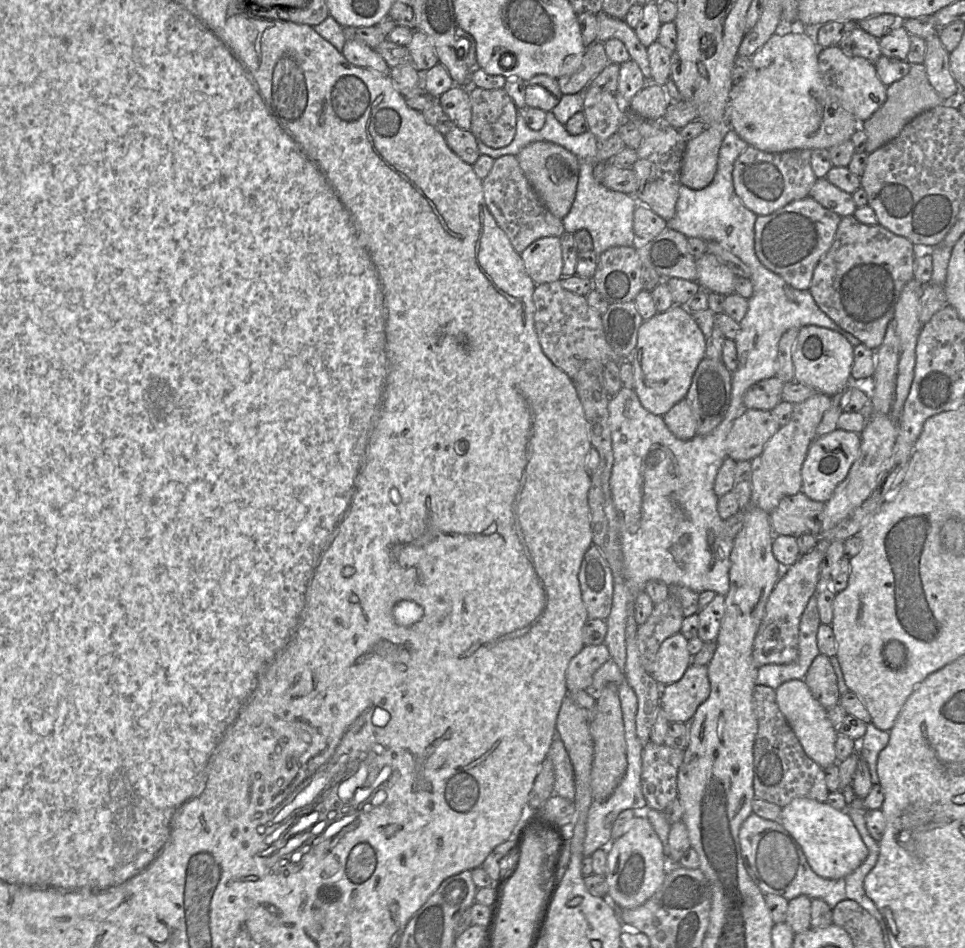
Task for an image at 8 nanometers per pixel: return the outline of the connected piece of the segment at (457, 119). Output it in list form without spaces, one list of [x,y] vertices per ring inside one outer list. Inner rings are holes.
[[[453,85],[437,99],[455,126],[464,130],[471,129],[471,101],[467,88]]]

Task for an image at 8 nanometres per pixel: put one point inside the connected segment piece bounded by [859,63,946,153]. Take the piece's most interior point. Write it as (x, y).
(912, 95)

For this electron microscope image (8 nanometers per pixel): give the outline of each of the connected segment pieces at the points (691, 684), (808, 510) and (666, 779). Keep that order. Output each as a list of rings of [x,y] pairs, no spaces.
[[[691,663],[679,680],[662,687],[660,707],[670,723],[689,723],[709,693],[707,665]]]
[[[802,491],[783,498],[770,513],[773,534],[793,536],[803,534],[819,536],[825,503],[814,501]]]
[[[649,741],[642,749],[641,787],[647,806],[663,812],[666,806],[678,798],[677,775],[685,749],[655,744]]]

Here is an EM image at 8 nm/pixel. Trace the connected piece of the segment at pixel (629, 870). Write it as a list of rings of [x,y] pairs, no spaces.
[[[637,813],[628,831],[607,847],[607,898],[617,909],[636,908],[658,890],[664,878],[662,842],[647,817],[643,813]]]

